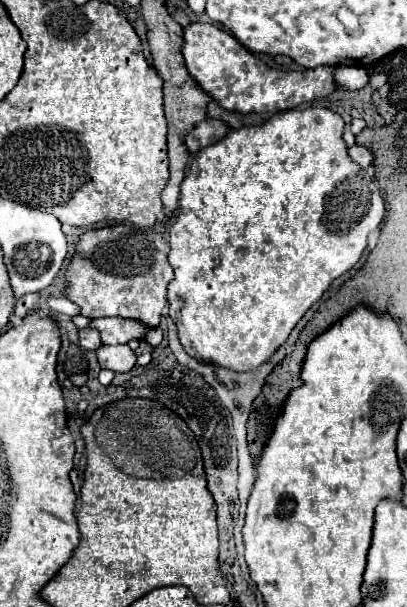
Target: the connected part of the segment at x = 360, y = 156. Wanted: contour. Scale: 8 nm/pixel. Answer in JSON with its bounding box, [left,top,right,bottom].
[349,144,375,168]

